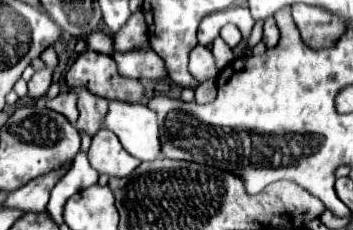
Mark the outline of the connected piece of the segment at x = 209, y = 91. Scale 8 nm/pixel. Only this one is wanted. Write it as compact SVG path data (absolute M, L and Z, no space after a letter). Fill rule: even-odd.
M214 80L202 82L200 92L196 92L196 102L198 104L208 104L208 102L214 102L214 100L216 100L216 84L214 84Z

